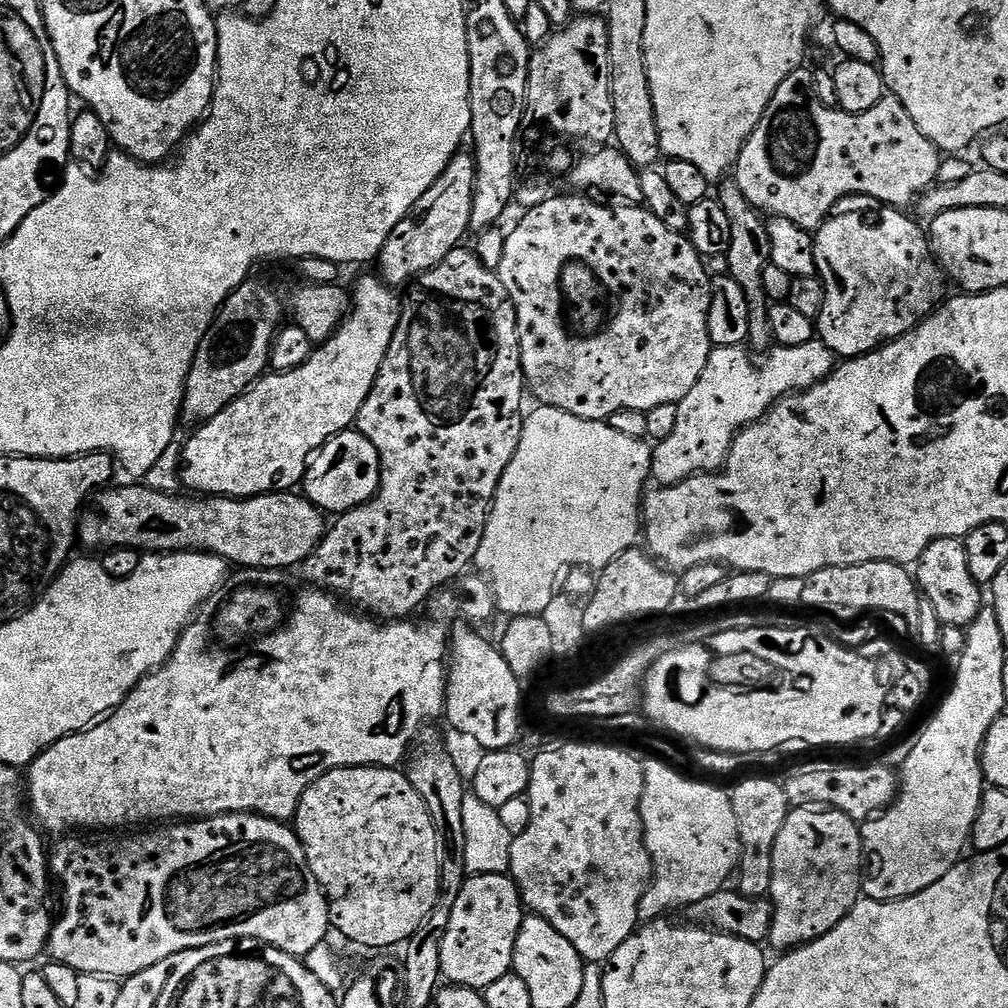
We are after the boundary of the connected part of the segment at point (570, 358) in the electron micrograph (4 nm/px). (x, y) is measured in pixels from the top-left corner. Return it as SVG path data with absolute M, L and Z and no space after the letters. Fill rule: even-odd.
M588 194L572 195L576 196L546 198L541 204L527 209L524 217L517 222L516 229L507 233L506 250L502 250L498 275L516 307L518 342L527 391L531 395L533 392L545 408L566 410L566 414L574 414L578 418L605 422L610 414L618 414L618 410L649 412L654 410L654 406L679 404L686 394L690 394L694 382L698 382L714 347L708 333L710 272L704 269L705 261L685 233L670 230L666 222L658 222L658 218L654 218L654 214L643 206L621 203L616 206L620 208L611 208L608 204L599 204L596 201L599 199Z

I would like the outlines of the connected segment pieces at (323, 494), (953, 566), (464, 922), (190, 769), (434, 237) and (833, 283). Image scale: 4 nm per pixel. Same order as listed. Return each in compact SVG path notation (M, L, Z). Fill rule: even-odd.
M349 430L330 437L324 447L312 457L308 470L304 473L302 492L321 512L339 514L368 503L379 485L378 450L370 446L370 442L361 432Z
M947 536L930 542L930 546L921 554L915 565L914 579L923 599L928 600L930 606L934 606L934 614L938 614L941 625L949 624L966 630L986 607L985 593L984 596L980 593L983 592L982 586L974 582L974 578L970 575L963 539Z
M482 874L468 876L458 894L458 902L454 902L454 914L450 914L450 926L446 926L446 934L442 938L442 976L449 985L460 984L463 988L482 990L490 986L490 982L498 982L498 978L512 972L514 958L514 942L520 933L526 909L516 881L511 875Z
M240 568L233 571L224 585L205 604L201 604L200 611L188 621L176 649L162 667L143 676L138 686L129 688L128 695L121 699L111 714L83 732L75 732L73 736L54 742L32 761L26 772L26 800L35 823L45 833L72 834L75 828L120 828L123 824L140 824L143 820L172 822L177 818L221 816L227 812L255 812L271 820L288 822L295 817L304 791L330 770L358 766L394 768L405 763L417 739L416 724L444 716L444 695L448 692L446 661L450 655L450 628L448 632L447 626L440 620L424 620L421 624L411 624L413 621L408 618L381 622L371 615L353 610L323 588L309 586L299 579L296 581L292 575L291 571L278 568ZM295 652L308 659L304 668L313 672L312 680L306 681L304 688L300 688L299 682L293 678L276 679L280 668L289 673L293 671L292 655ZM263 672L269 672L272 681L265 688L260 688L260 675Z
M461 150L453 156L446 166L442 178L418 198L413 206L412 213L386 238L386 246L382 246L378 257L378 275L385 284L397 286L407 285L415 281L423 272L429 272L442 258L456 248L463 240L464 234L469 231L470 209L473 206L474 178L476 177L476 163L473 153Z
M888 210L885 212L888 213L877 224L867 224L856 212L844 212L841 216L832 214L825 219L819 228L815 229L813 239L814 262L816 263L815 275L818 277L821 287L824 288L824 301L822 302L820 314L815 317L814 323L819 340L832 351L833 357L851 358L864 356L868 352L875 350L875 348L887 344L890 340L897 340L899 336L904 336L912 328L918 327L927 316L931 316L945 299L944 284L946 285L946 277L944 269L936 263L936 257L932 255L929 233L925 229L923 232L910 217L904 216L908 214L905 214L903 211Z

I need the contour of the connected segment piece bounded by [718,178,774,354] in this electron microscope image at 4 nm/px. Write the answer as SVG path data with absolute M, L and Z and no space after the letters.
M728 178L719 185L718 199L722 210L726 210L726 218L730 218L730 246L726 257L727 275L732 277L738 286L742 286L742 294L746 294L746 302L750 310L750 326L748 327L747 347L753 353L764 354L773 347L770 318L768 317L769 299L762 286L762 270L769 264L771 258L771 242L766 220L757 212L752 204L738 190L735 179Z

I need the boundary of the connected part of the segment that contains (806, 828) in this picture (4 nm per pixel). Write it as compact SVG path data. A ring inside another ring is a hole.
M811 807L789 811L782 830L772 847L770 879L772 890L772 925L768 940L779 950L800 948L814 942L819 936L830 934L862 896L862 865L865 863L864 843L860 837L860 824L844 812L813 810Z

